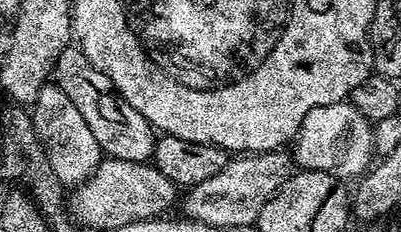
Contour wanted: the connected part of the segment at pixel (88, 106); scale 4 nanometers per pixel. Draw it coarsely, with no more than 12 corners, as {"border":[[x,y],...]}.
{"border":[[80,46],[51,76],[106,157],[153,160],[153,125]]}

